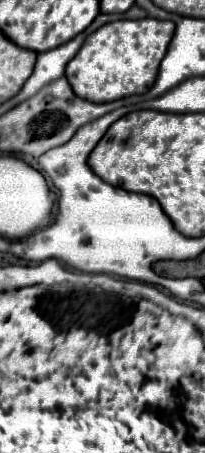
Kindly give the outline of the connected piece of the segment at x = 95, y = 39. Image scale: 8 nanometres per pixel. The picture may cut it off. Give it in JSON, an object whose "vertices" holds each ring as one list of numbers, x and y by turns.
{"vertices":[[155,18,109,22,85,38,75,58,67,64,65,78,77,96,91,102,111,102,143,94,155,82,159,64,173,38,173,30,173,22]]}

